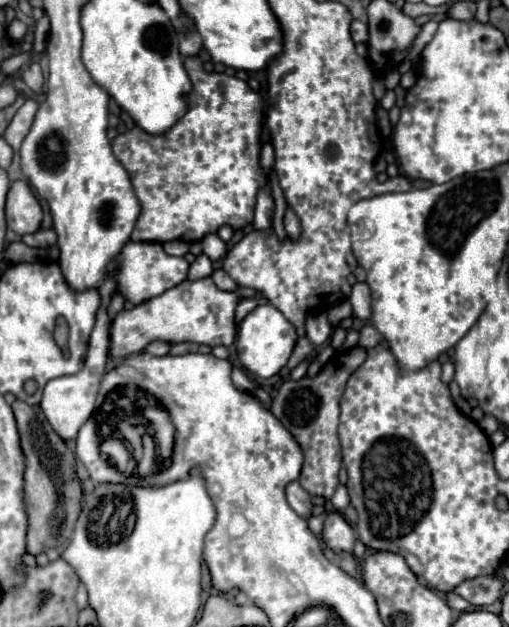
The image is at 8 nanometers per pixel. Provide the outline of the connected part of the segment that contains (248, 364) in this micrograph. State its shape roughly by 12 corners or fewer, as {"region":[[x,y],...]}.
{"region":[[257,305],[237,329],[237,357],[273,377],[297,341],[273,305]]}

